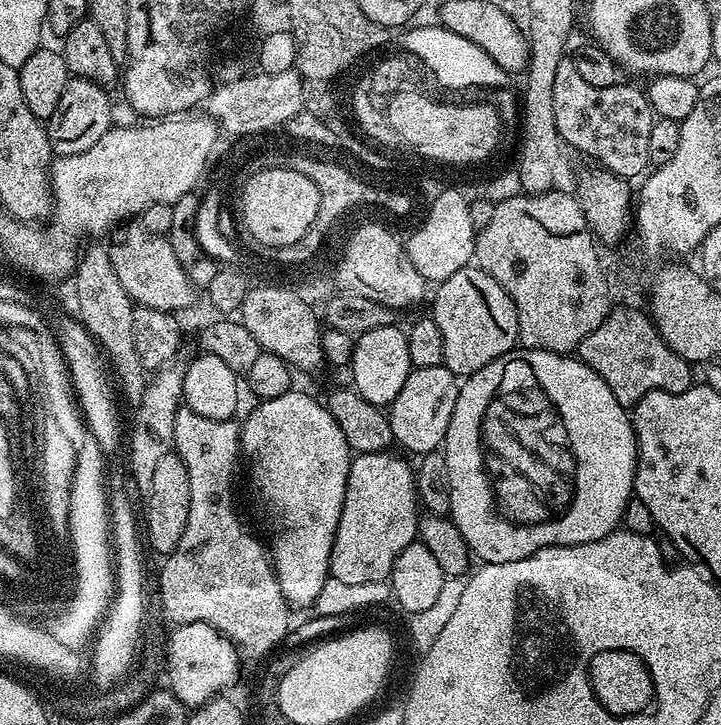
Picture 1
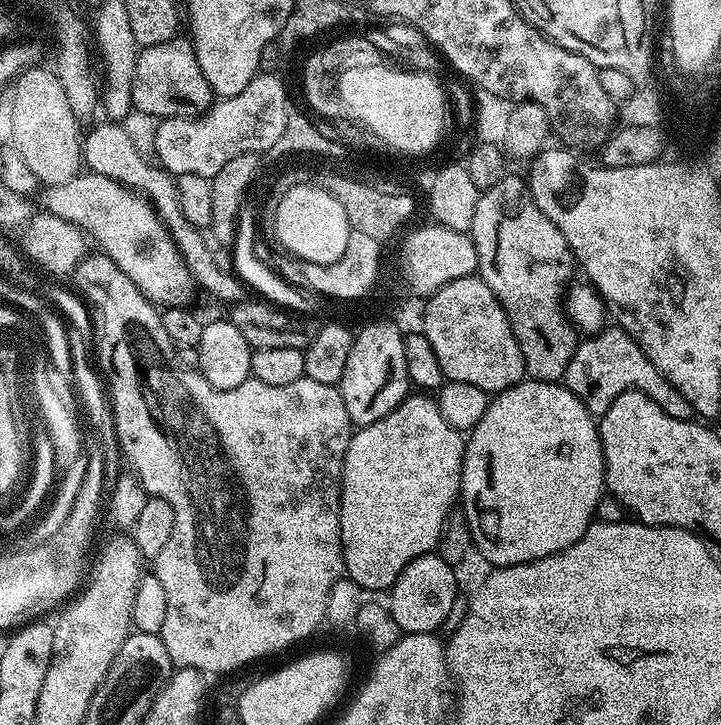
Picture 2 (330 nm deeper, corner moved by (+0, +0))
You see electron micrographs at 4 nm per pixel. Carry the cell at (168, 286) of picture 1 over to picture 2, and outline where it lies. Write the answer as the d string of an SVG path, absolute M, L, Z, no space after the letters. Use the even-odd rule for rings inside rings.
M91 170L63 180L61 184L53 184L47 191L43 207L76 225L91 239L93 236L100 243L99 251L115 262L118 270L138 286L147 300L157 306L184 306L189 303L190 273L184 255L163 217L139 191L109 175Z

